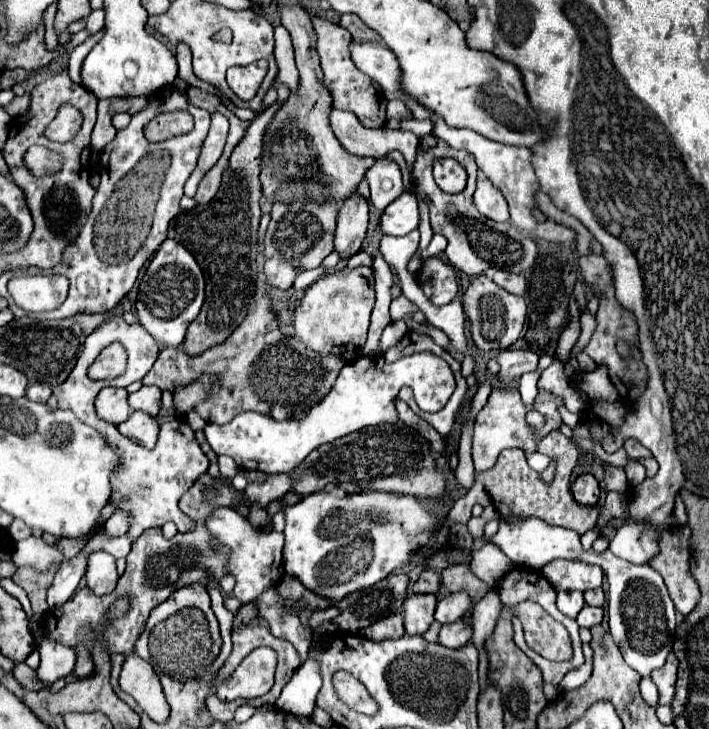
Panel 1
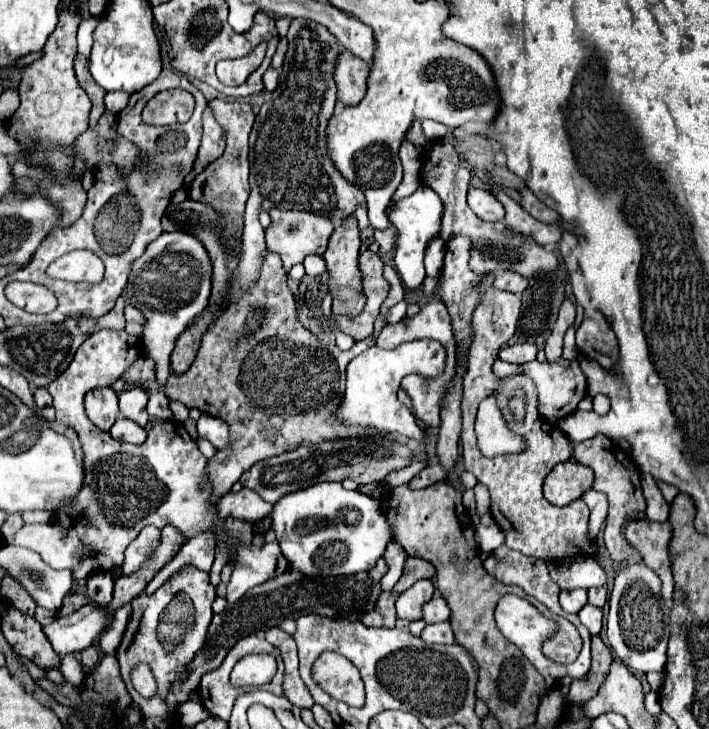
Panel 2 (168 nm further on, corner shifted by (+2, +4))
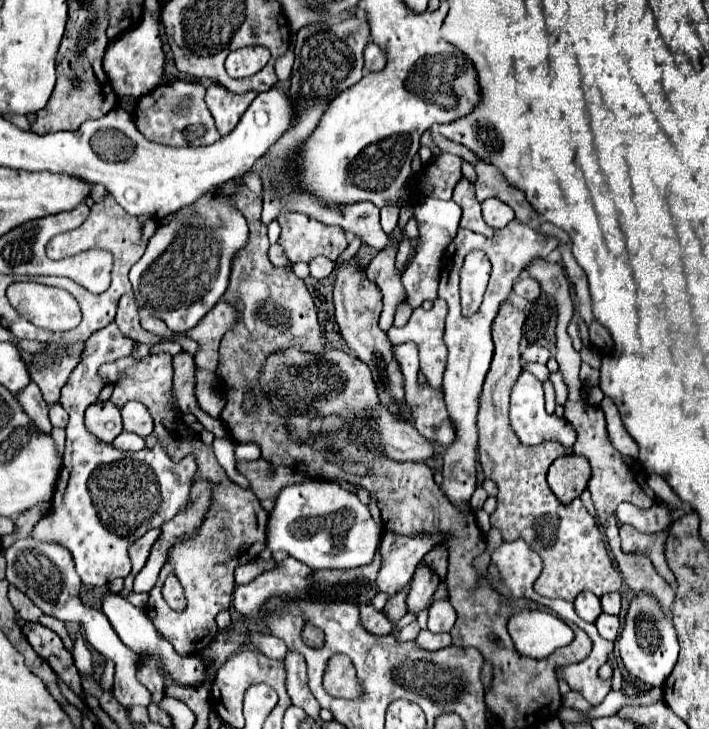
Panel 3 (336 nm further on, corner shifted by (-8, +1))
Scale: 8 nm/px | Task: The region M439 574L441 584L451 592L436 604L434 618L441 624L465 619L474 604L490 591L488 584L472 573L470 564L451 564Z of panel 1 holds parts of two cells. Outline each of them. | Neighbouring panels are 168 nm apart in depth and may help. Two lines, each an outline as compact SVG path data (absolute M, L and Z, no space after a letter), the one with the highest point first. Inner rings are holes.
M451 564L442 569L440 574L441 584L448 589L449 592L465 590L471 596L473 603L480 601L490 588L486 582L479 580L472 573L471 565L467 564Z
M467 591L451 592L451 595L437 602L434 618L441 624L455 623L465 619L473 607L473 600Z

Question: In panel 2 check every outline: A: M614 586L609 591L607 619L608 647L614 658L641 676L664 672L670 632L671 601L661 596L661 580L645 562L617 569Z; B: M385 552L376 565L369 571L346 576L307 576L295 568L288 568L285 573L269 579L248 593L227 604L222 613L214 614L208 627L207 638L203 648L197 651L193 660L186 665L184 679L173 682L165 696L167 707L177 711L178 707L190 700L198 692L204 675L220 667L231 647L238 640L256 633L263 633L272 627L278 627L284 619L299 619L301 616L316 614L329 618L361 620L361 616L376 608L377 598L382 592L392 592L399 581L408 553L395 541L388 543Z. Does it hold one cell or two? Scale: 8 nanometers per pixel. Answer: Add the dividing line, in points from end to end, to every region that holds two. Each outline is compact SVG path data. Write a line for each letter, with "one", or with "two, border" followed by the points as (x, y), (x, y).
A: one
B: two, border (381, 558), (387, 565), (387, 569), (379, 581), (382, 591)

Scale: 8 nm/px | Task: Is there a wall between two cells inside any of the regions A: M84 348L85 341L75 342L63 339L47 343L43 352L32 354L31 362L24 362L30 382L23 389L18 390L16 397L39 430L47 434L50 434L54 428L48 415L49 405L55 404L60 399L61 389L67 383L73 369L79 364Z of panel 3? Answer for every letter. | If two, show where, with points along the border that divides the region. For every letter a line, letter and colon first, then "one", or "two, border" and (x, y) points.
A: two, border (30, 381), (39, 388), (43, 400), (48, 405)

